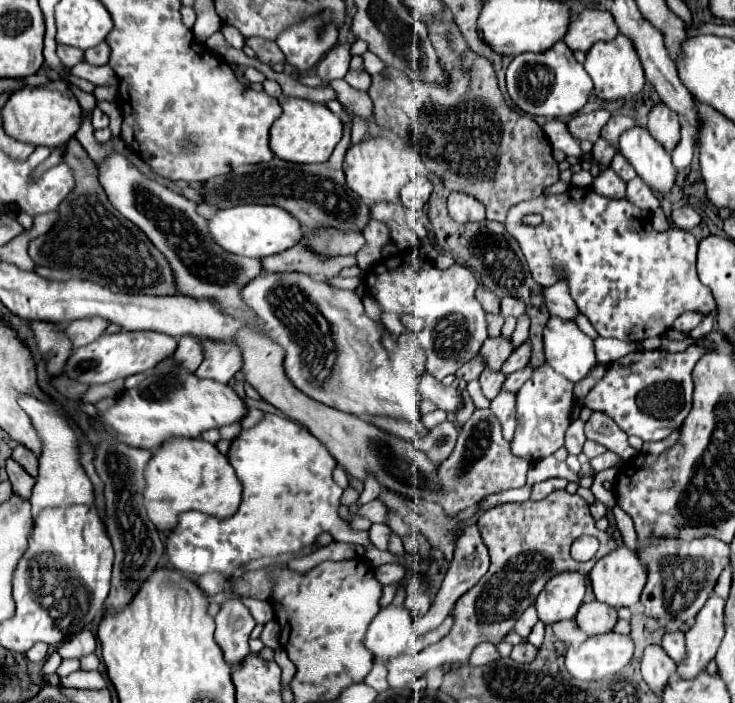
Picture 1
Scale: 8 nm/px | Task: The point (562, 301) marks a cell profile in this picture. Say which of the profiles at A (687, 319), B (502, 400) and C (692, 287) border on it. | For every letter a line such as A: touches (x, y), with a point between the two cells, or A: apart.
A: apart
B: apart
C: touches (569, 290)

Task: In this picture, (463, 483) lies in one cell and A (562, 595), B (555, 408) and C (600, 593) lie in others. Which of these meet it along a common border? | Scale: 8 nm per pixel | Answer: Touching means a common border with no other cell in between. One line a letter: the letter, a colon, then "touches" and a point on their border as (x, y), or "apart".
A: apart
B: touches (517, 455)
C: apart

